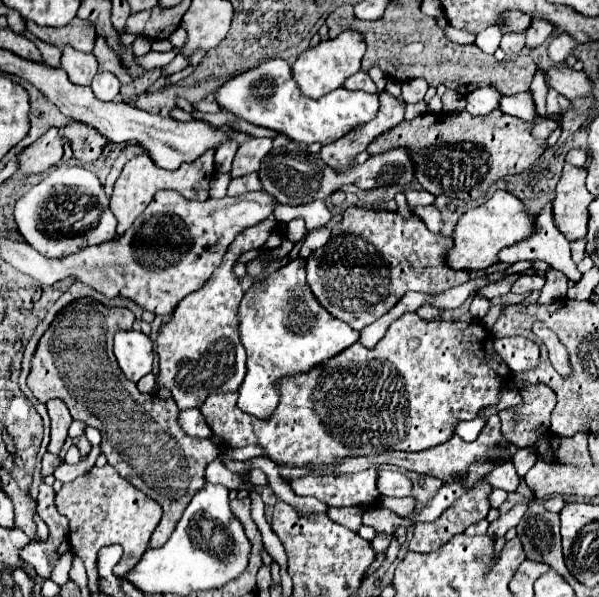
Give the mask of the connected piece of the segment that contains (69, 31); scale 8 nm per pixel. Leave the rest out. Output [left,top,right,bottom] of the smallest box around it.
[27,18,95,52]

